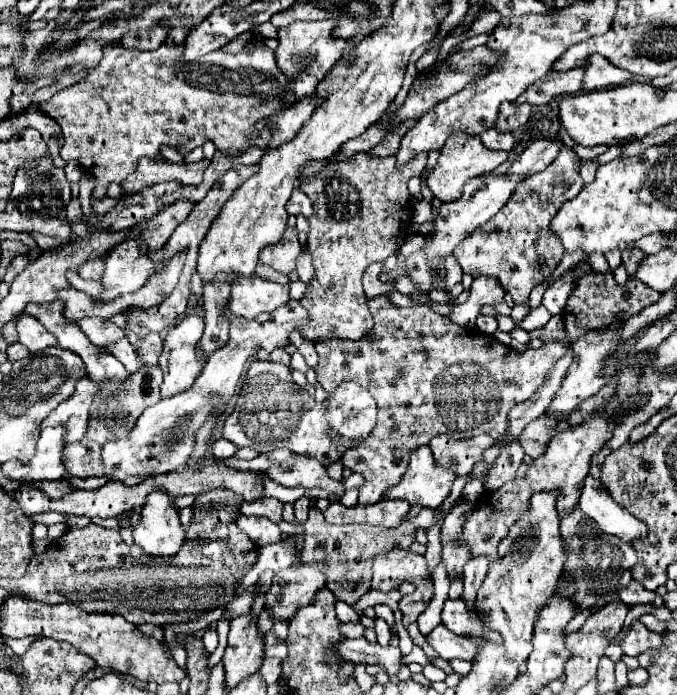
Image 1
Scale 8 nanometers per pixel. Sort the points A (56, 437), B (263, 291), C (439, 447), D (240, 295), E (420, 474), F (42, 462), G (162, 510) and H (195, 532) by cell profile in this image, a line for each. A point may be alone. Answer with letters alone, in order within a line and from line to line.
A F
B D
C
E
G
H

